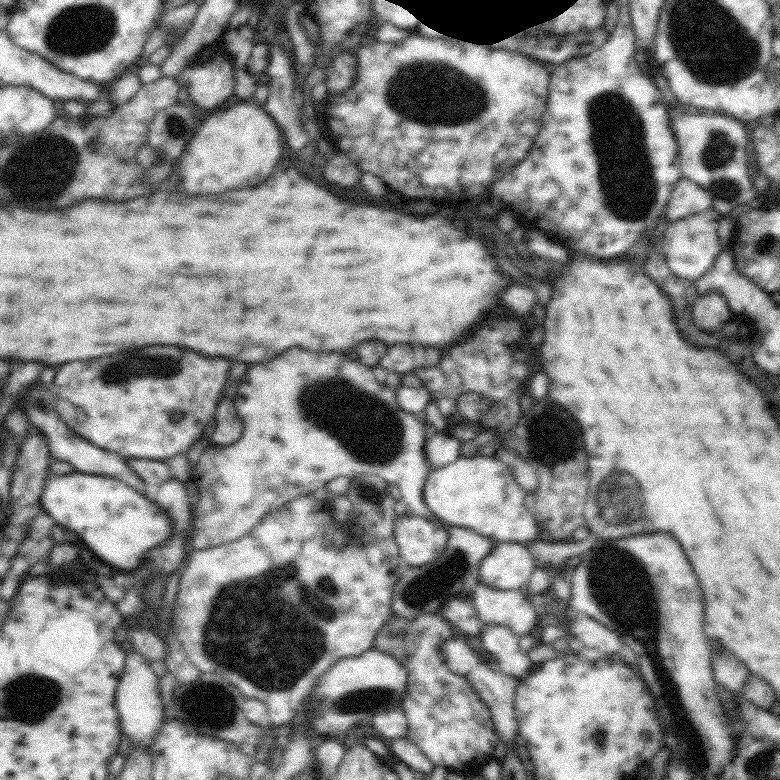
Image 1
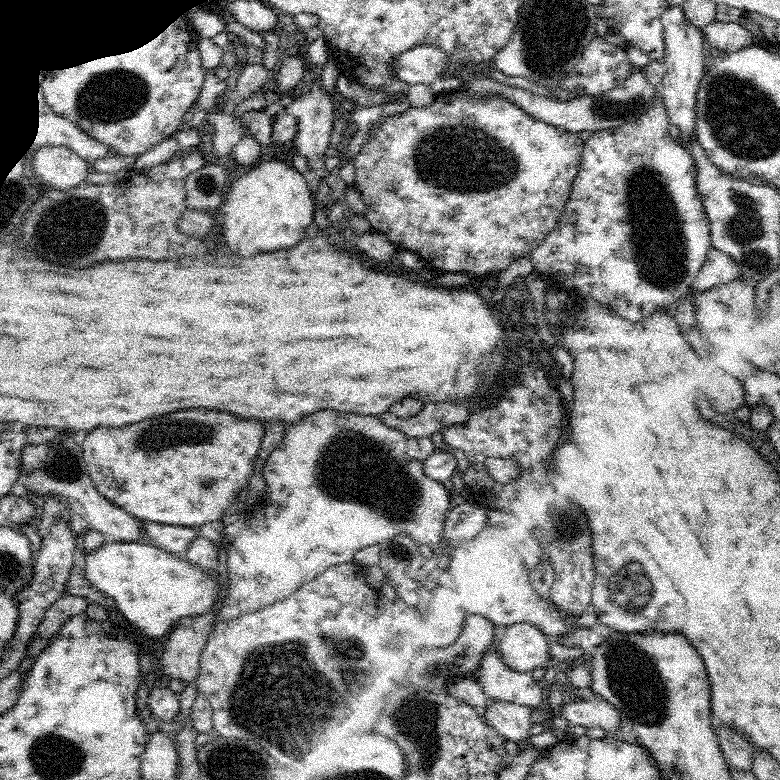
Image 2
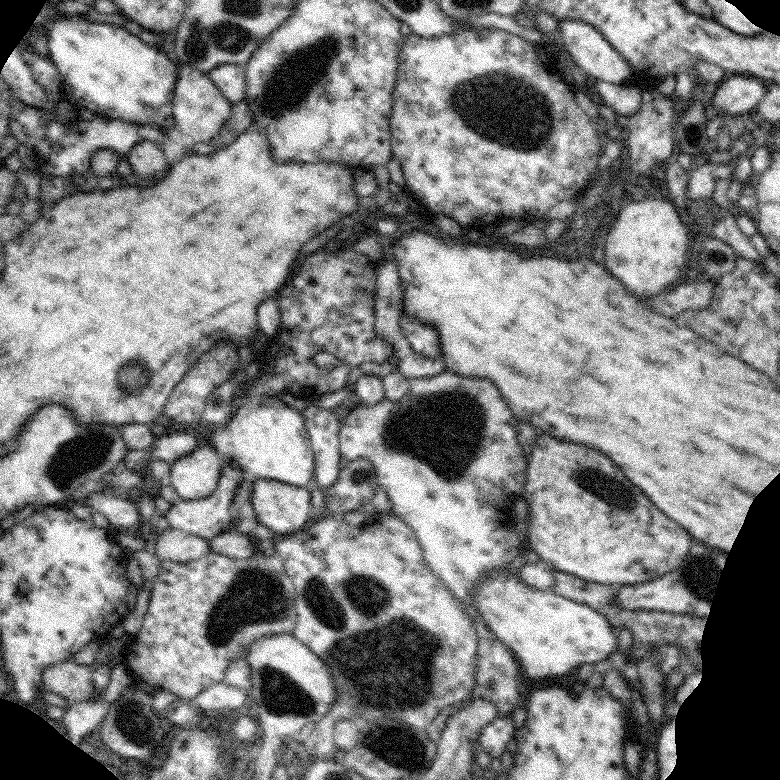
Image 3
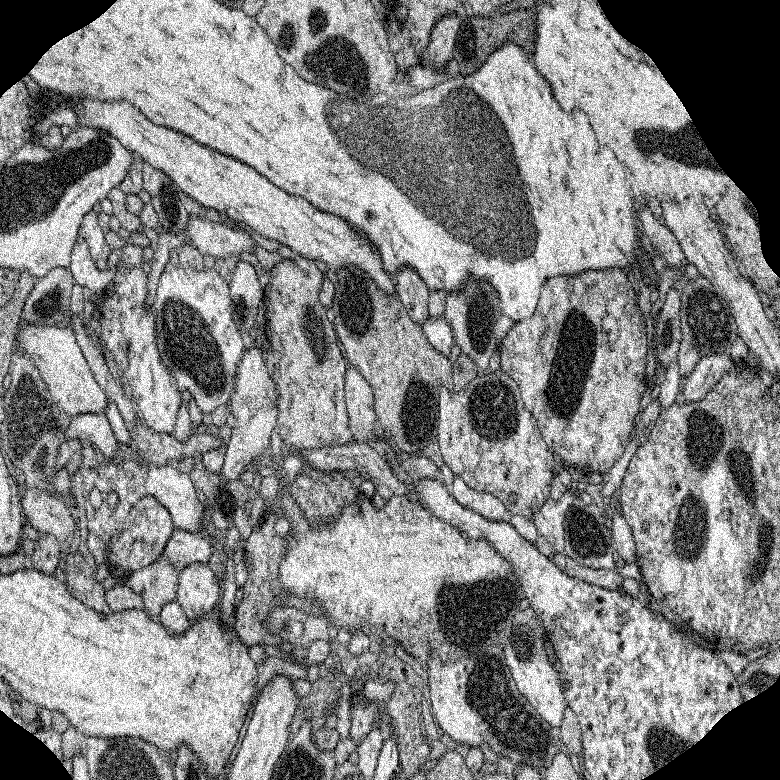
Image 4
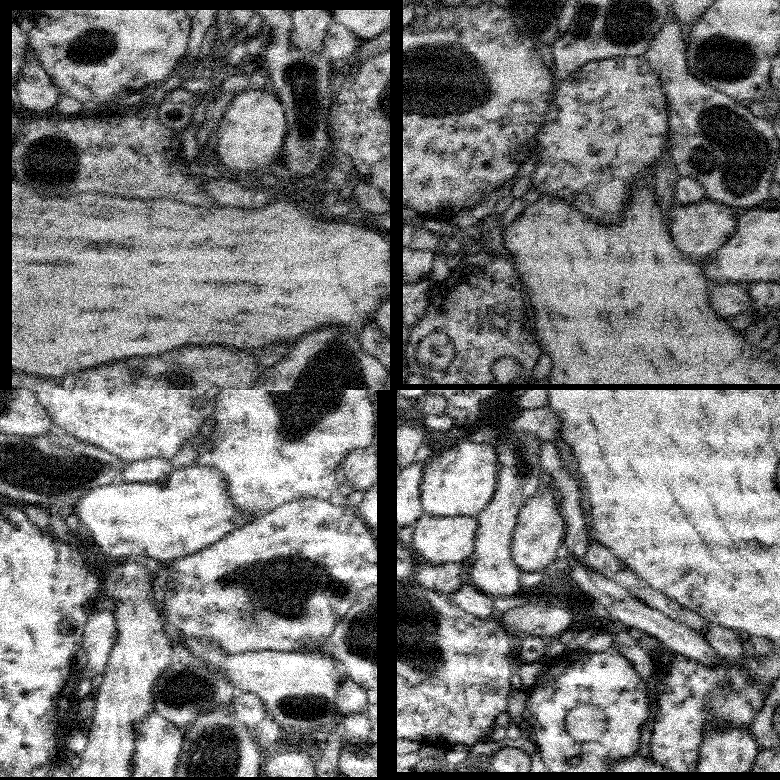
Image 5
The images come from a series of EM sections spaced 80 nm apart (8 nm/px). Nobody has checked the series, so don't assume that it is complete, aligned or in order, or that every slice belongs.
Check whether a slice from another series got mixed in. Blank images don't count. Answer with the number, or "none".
4

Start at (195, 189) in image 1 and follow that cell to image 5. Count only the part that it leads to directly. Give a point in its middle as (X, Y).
(252, 132)

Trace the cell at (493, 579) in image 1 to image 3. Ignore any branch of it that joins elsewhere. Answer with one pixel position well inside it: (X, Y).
(197, 476)

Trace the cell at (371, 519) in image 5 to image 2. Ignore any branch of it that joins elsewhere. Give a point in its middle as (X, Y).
(461, 523)

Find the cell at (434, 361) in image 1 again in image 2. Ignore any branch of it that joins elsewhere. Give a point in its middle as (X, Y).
(429, 421)

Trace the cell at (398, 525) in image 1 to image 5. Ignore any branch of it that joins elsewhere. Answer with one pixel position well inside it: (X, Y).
(450, 540)

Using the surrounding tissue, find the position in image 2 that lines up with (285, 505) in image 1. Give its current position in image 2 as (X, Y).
(314, 571)

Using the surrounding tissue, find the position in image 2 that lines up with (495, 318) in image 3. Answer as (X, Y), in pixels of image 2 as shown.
(364, 341)

